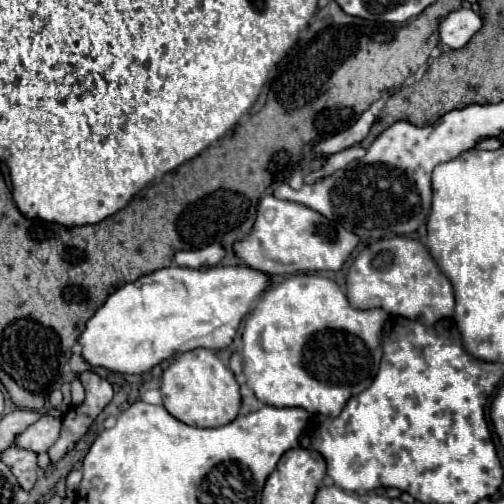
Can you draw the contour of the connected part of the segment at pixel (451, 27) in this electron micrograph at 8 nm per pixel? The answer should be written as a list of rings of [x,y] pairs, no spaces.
[[[459,8],[449,12],[439,22],[439,38],[447,48],[463,48],[471,36],[481,28],[481,16],[471,8]]]

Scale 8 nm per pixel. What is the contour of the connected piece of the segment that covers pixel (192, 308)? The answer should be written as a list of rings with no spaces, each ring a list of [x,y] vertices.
[[[169,266],[155,270],[115,290],[93,314],[93,318],[87,320],[79,336],[79,344],[83,346],[81,356],[89,366],[101,366],[121,374],[143,374],[177,352],[189,352],[195,348],[223,350],[233,342],[239,322],[253,308],[255,300],[263,294],[267,284],[267,274],[243,266],[215,266],[205,270]]]

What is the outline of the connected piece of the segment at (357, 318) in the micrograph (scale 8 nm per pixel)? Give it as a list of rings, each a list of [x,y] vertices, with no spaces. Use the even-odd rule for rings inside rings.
[[[295,274],[267,290],[245,322],[247,386],[269,406],[299,406],[311,414],[339,416],[347,400],[363,392],[379,370],[381,332],[387,316],[381,308],[351,308],[337,282],[329,278]]]

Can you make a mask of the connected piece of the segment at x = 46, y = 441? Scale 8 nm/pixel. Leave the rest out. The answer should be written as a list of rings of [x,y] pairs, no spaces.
[[[41,416],[35,424],[31,424],[19,438],[17,446],[33,450],[33,452],[47,452],[49,446],[59,438],[61,432],[61,418]]]

